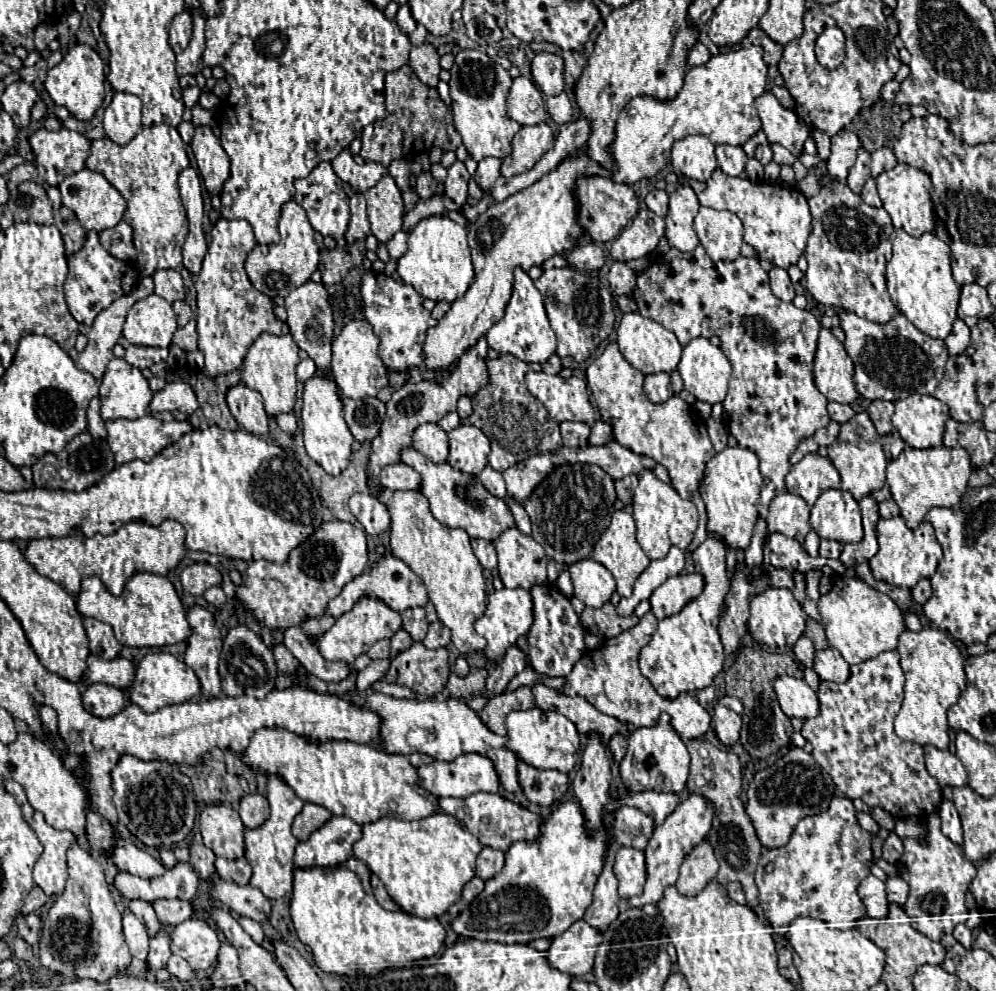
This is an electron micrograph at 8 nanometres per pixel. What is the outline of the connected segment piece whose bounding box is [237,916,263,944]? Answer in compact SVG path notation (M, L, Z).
M237 916L237 920L239 920L241 928L243 928L255 942L261 944L261 940L263 940L263 932L261 932L259 924L257 924L255 920L251 920L251 918L245 918L245 916Z

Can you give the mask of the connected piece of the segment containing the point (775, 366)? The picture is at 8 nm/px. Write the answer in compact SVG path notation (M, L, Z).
M703 246L691 252L681 252L671 248L659 262L653 262L645 272L637 274L637 286L633 290L633 300L637 312L645 318L659 322L663 328L671 330L681 346L689 340L703 336L719 336L721 350L733 366L729 392L723 400L723 408L729 416L729 432L737 438L737 444L751 448L759 458L759 470L769 482L761 490L759 514L767 516L767 506L771 498L785 492L785 476L791 470L789 458L801 440L811 438L819 428L825 428L831 418L827 414L827 398L813 384L813 356L817 348L817 336L821 330L819 320L793 304L781 302L773 296L769 288L769 276L759 266L757 258L739 256L733 262L715 264Z

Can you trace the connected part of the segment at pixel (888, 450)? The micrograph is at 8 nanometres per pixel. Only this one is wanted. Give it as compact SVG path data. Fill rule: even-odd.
M891 432L891 434L885 434L885 436L881 438L881 444L883 444L883 450L885 450L885 456L887 456L889 460L897 458L897 456L901 454L901 450L905 448L905 442L901 440L901 436L899 436L897 432Z

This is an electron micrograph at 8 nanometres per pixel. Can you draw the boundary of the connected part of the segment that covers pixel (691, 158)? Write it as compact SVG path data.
M687 136L677 140L671 150L671 164L675 172L705 182L717 168L715 146L707 136Z

